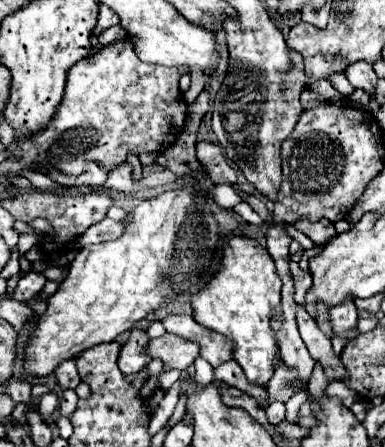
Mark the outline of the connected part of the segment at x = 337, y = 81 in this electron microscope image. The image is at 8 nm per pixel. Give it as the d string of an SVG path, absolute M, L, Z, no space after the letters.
M333 74L329 78L332 86L344 96L350 96L355 88L350 84L344 74Z

